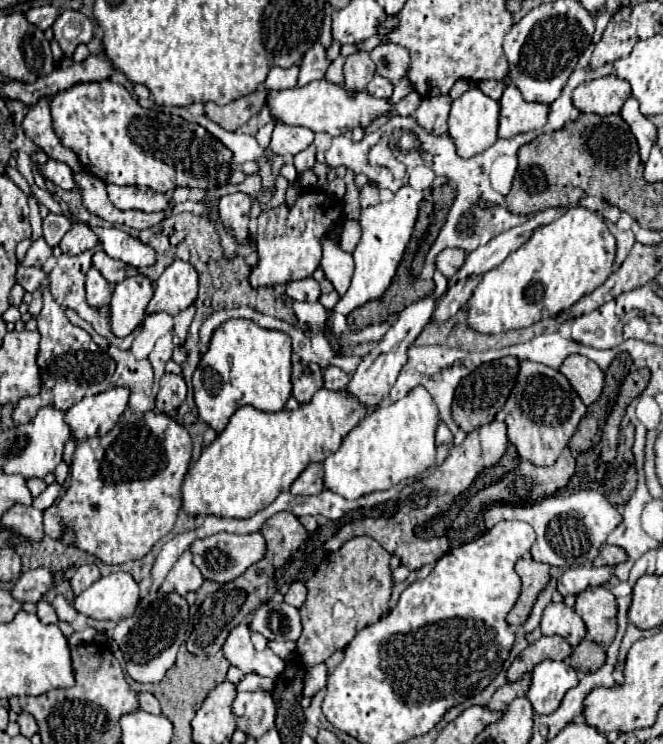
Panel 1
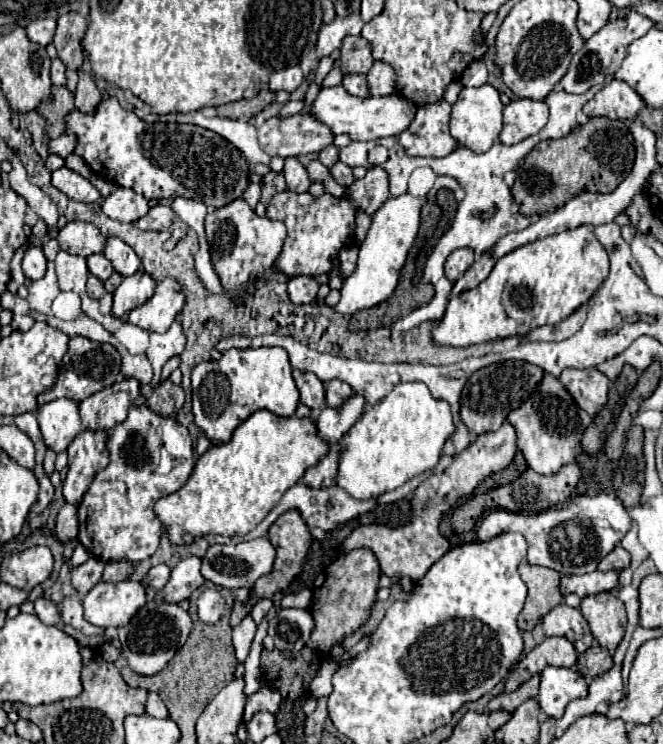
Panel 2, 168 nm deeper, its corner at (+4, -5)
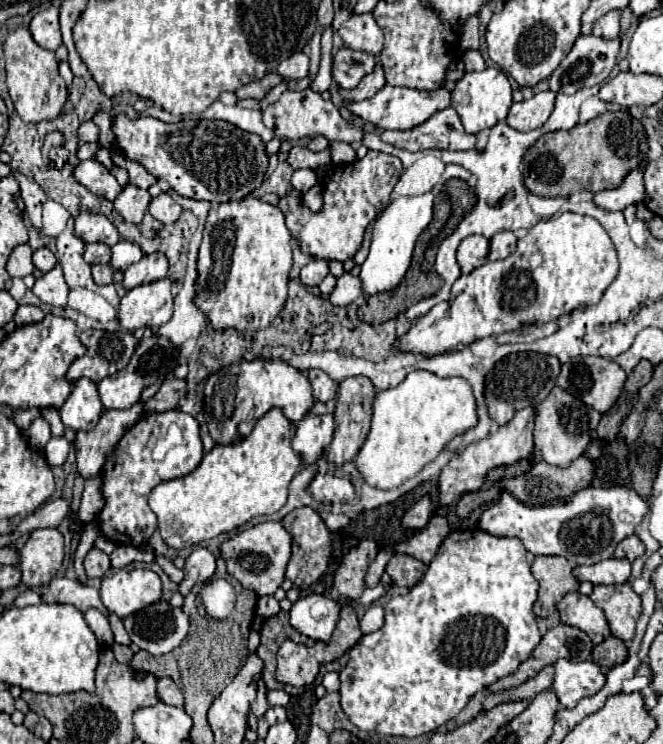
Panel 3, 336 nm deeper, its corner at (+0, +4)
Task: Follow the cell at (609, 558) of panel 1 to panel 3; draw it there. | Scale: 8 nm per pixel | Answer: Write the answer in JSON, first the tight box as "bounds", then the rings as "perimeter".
{"bounds":[614,536,644,562],"perimeter":[[[628,536],[624,538],[618,546],[616,546],[616,552],[614,552],[614,558],[628,558],[630,562],[638,556],[644,554],[644,546],[642,542],[636,538],[636,536]]]}

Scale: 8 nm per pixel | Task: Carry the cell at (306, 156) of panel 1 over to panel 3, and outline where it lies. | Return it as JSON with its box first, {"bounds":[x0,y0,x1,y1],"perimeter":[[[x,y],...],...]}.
{"bounds":[292,168,318,194],"perimeter":[[[300,168],[300,170],[296,170],[294,176],[292,176],[292,186],[294,186],[296,190],[300,190],[302,194],[308,192],[314,184],[318,184],[318,178],[316,178],[314,170],[310,170],[310,168]]]}

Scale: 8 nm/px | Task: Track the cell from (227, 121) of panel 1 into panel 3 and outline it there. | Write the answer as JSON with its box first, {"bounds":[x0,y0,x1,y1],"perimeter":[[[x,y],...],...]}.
{"bounds":[236,72,284,100],"perimeter":[[[276,72],[274,74],[268,74],[266,78],[258,80],[258,82],[250,82],[246,86],[242,86],[240,90],[236,90],[236,98],[238,100],[246,100],[246,98],[256,98],[256,100],[262,100],[276,84],[280,84],[284,78],[278,76]]]}

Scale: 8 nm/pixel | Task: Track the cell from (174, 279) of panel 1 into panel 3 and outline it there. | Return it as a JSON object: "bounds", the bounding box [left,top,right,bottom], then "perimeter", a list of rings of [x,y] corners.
{"bounds":[118,278,174,332],"perimeter":[[[170,278],[138,286],[126,292],[118,308],[120,324],[132,332],[142,326],[158,328],[166,324],[172,318],[172,314],[174,314],[174,294]]]}

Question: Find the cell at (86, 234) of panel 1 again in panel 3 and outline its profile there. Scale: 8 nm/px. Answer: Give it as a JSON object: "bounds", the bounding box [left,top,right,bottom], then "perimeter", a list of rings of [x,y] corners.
{"bounds":[74,212,120,246],"perimeter":[[[80,212],[74,218],[74,236],[84,240],[86,244],[102,242],[108,246],[114,246],[120,240],[116,226],[106,216],[92,212]]]}

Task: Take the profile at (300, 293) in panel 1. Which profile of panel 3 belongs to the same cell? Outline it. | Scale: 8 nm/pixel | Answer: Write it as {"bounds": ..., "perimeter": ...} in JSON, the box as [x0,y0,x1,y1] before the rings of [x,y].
{"bounds":[300,260,328,286],"perimeter":[[[312,260],[308,262],[302,272],[300,272],[300,280],[304,286],[318,286],[328,274],[328,262],[326,260]]]}

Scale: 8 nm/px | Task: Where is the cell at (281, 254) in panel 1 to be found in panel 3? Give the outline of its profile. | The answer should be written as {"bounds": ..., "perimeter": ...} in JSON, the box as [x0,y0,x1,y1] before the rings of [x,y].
{"bounds":[278,150,402,262],"perimeter":[[[370,150],[362,160],[336,166],[331,172],[330,182],[323,186],[323,206],[320,212],[312,212],[308,206],[304,206],[296,188],[280,198],[278,208],[286,214],[286,226],[298,240],[304,254],[322,260],[344,262],[358,252],[366,226],[380,214],[382,204],[388,202],[390,192],[402,174],[402,164],[396,156]]]}

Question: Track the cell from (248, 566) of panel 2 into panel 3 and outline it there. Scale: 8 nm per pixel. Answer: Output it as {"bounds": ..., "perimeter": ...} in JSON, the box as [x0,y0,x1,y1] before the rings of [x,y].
{"bounds":[220,522,290,596],"perimeter":[[[262,522],[222,542],[220,558],[226,562],[228,574],[234,576],[244,588],[254,590],[258,596],[274,594],[284,580],[286,562],[290,560],[290,534],[284,530],[282,522]]]}

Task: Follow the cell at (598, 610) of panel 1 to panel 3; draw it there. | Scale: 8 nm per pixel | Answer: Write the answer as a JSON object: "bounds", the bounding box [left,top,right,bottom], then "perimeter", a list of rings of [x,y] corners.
{"bounds":[592,586,640,642],"perimeter":[[[594,586],[592,602],[604,612],[614,636],[628,642],[634,636],[636,620],[640,614],[640,596],[628,586]]]}

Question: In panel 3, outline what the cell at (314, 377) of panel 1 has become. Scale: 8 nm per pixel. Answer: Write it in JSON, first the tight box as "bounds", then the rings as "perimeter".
{"bounds":[308,370,336,402],"perimeter":[[[310,370],[308,372],[308,380],[314,388],[314,400],[320,402],[328,402],[336,396],[336,382],[322,370]]]}

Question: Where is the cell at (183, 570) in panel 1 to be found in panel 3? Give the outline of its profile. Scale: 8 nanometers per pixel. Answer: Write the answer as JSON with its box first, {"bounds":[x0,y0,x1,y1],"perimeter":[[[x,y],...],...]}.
{"bounds":[180,548,216,596],"perimeter":[[[196,548],[188,558],[184,566],[184,580],[180,582],[180,594],[188,596],[194,584],[204,584],[212,578],[216,570],[216,556],[208,552],[206,548]]]}

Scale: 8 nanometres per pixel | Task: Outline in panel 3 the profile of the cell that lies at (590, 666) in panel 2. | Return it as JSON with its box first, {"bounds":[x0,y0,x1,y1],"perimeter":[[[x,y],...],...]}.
{"bounds":[592,636,628,670],"perimeter":[[[608,636],[602,644],[594,646],[592,662],[596,666],[600,666],[602,670],[608,670],[608,668],[612,668],[616,664],[622,664],[626,660],[626,654],[628,654],[626,644],[616,636]]]}

